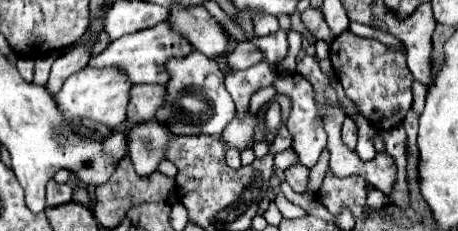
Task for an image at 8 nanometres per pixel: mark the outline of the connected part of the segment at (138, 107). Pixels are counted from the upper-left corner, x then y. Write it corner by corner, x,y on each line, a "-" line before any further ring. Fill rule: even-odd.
158,84
132,86
126,120
132,124
142,124
146,120
152,120
156,108
160,106
162,96
164,96
164,86

